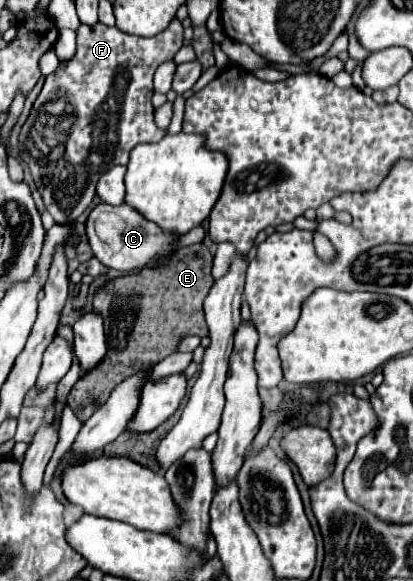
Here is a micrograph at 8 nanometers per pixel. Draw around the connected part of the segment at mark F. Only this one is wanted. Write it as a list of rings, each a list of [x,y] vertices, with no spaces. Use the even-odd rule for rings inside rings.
[[[174,18],[172,24],[162,34],[156,34],[152,38],[140,38],[140,36],[124,34],[116,26],[110,28],[110,26],[104,26],[100,22],[94,24],[94,26],[80,26],[80,30],[78,30],[78,50],[76,50],[74,60],[60,64],[58,70],[52,76],[46,78],[46,84],[44,84],[38,100],[34,102],[34,112],[38,112],[38,116],[40,114],[54,114],[54,116],[62,116],[66,120],[70,118],[70,128],[72,130],[70,130],[68,140],[64,144],[86,144],[86,160],[90,158],[90,154],[96,156],[96,152],[100,150],[100,156],[98,156],[100,166],[98,166],[98,170],[92,170],[88,174],[86,182],[82,178],[82,186],[78,186],[78,184],[74,186],[74,180],[78,180],[78,178],[62,178],[62,180],[58,180],[58,194],[54,194],[54,188],[52,188],[52,178],[54,176],[50,176],[46,170],[42,170],[42,174],[38,174],[36,182],[38,182],[38,188],[40,188],[40,194],[44,198],[44,204],[48,208],[48,212],[52,214],[54,222],[72,224],[90,206],[90,202],[92,202],[92,198],[96,194],[96,182],[98,182],[98,178],[102,176],[104,170],[108,170],[108,168],[112,168],[116,164],[126,166],[134,146],[138,146],[142,142],[158,142],[158,140],[162,140],[166,136],[166,130],[160,130],[156,126],[156,122],[154,122],[154,108],[152,108],[152,102],[150,102],[152,94],[154,94],[152,76],[154,76],[156,68],[162,62],[172,60],[174,54],[180,48],[182,48],[182,24],[180,24],[178,18]],[[78,192],[80,192],[80,196],[76,196],[76,198],[62,198],[60,200],[60,196],[64,196],[64,194],[78,194]]]

